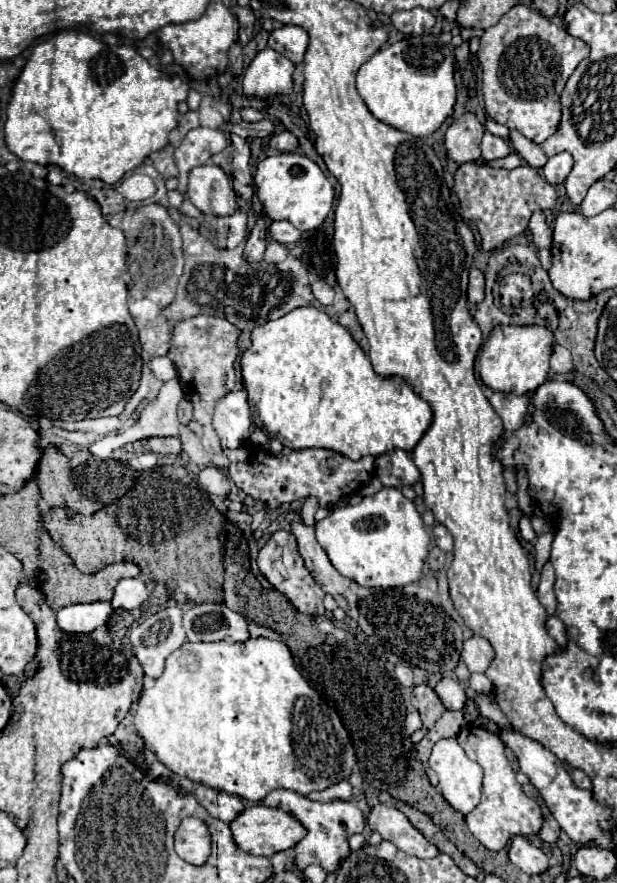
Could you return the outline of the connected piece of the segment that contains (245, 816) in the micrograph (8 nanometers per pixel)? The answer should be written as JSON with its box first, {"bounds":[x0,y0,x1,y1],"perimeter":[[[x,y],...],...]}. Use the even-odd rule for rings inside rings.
{"bounds":[230,805,308,857],"perimeter":[[[264,805],[248,807],[242,815],[238,815],[230,823],[230,829],[232,829],[234,841],[240,849],[244,849],[252,855],[264,855],[264,857],[272,857],[278,851],[296,847],[304,839],[304,833],[308,833],[304,829],[304,825],[300,825],[300,821],[296,821],[296,817],[292,817],[292,813],[284,813],[282,809],[272,809],[272,807],[264,807]]]}

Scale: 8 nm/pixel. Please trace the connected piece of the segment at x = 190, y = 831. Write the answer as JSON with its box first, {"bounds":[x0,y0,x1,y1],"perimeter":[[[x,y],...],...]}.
{"bounds":[176,817,212,865],"perimeter":[[[186,817],[176,831],[176,853],[192,865],[204,865],[204,861],[208,861],[210,847],[212,839],[204,821],[198,817]]]}

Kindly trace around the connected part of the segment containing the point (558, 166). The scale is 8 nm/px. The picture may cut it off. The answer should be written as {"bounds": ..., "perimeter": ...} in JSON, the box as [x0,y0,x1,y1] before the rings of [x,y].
{"bounds":[542,153,572,185],"perimeter":[[[558,153],[548,159],[548,163],[542,167],[542,173],[548,183],[560,185],[568,173],[572,171],[572,155],[570,153]]]}

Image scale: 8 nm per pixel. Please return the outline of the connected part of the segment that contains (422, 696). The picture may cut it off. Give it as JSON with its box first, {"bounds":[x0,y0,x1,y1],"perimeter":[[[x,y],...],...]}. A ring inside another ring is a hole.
{"bounds":[412,685,446,728],"perimeter":[[[416,685],[414,687],[412,705],[418,709],[424,728],[433,726],[440,715],[446,711],[444,705],[440,703],[438,695],[434,693],[434,689],[430,689],[428,685]]]}

